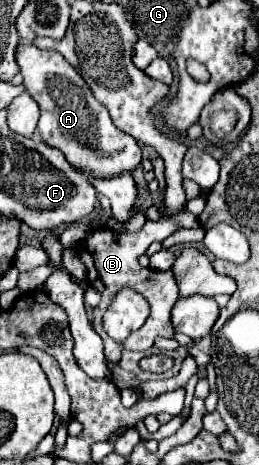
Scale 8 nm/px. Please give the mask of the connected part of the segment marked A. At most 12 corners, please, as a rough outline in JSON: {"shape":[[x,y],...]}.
{"shape":[[18,42],[40,138],[106,178],[140,164],[58,52]]}

